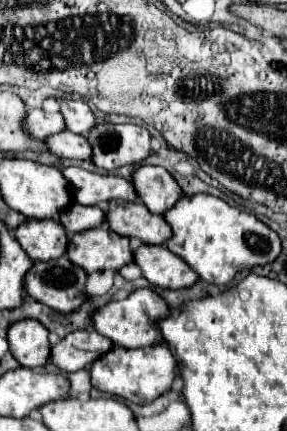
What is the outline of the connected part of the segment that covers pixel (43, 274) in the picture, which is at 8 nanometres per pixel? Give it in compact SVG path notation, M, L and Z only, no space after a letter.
M61 255L57 261L51 259L33 263L23 279L23 289L39 303L67 313L81 307L87 299L85 279L87 273L73 265L67 255Z

